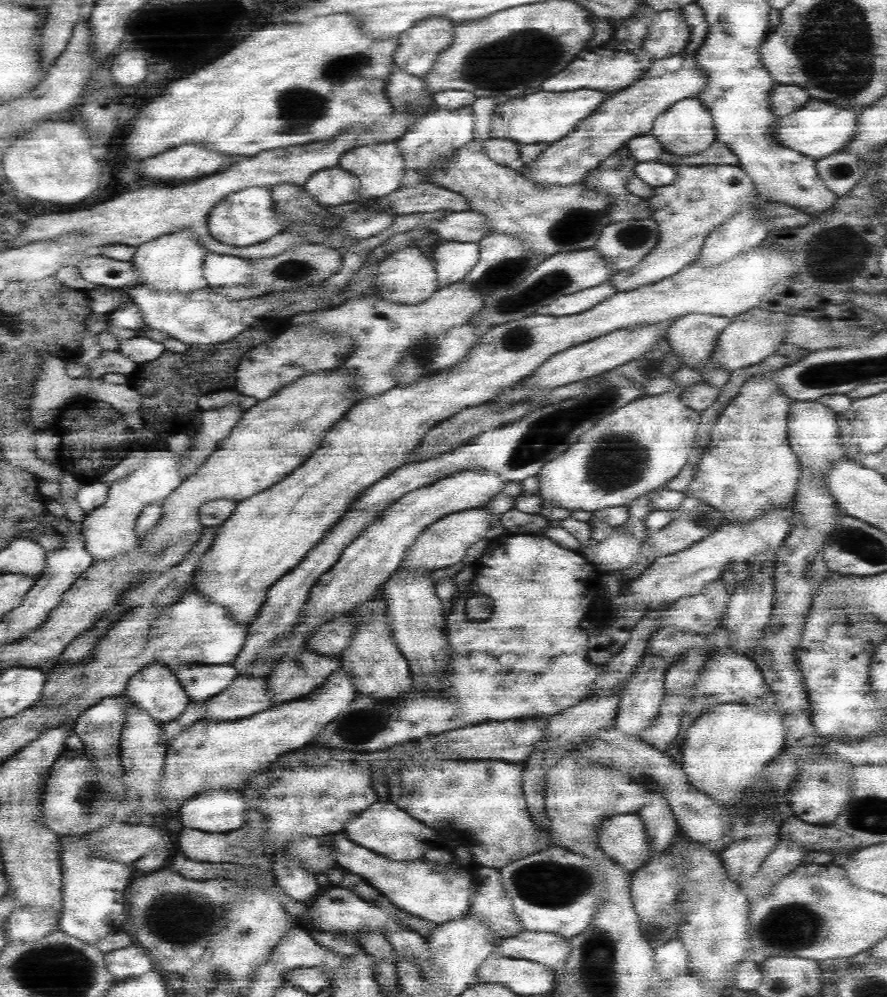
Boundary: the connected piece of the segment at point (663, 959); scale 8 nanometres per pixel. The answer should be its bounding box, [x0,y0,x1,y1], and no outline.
[654,938,690,978]

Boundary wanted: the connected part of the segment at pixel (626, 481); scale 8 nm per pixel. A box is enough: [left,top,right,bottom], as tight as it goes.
[538,388,700,512]

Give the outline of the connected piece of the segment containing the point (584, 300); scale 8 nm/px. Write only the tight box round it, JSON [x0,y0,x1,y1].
[536,280,618,318]

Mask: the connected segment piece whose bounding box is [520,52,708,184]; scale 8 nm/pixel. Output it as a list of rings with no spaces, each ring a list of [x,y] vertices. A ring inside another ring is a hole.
[[[680,52],[680,54],[658,58],[642,80],[636,80],[632,86],[618,90],[616,94],[600,102],[600,106],[590,116],[580,120],[564,140],[552,144],[536,162],[524,166],[520,174],[524,174],[536,184],[584,182],[592,170],[600,168],[606,156],[612,156],[612,152],[622,150],[626,146],[626,140],[652,132],[654,120],[662,112],[666,112],[678,100],[698,98],[706,86],[708,86],[708,76],[706,70],[700,66],[696,54]]]

